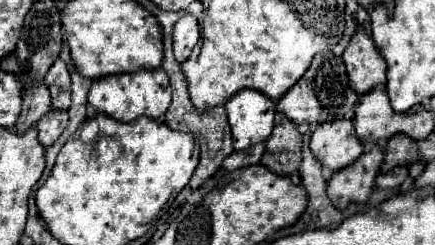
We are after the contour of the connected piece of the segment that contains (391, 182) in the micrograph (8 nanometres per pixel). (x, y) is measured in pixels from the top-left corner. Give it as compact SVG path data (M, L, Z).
M395 167L389 173L377 177L377 187L379 189L395 189L405 181L405 177L407 177L407 167Z

